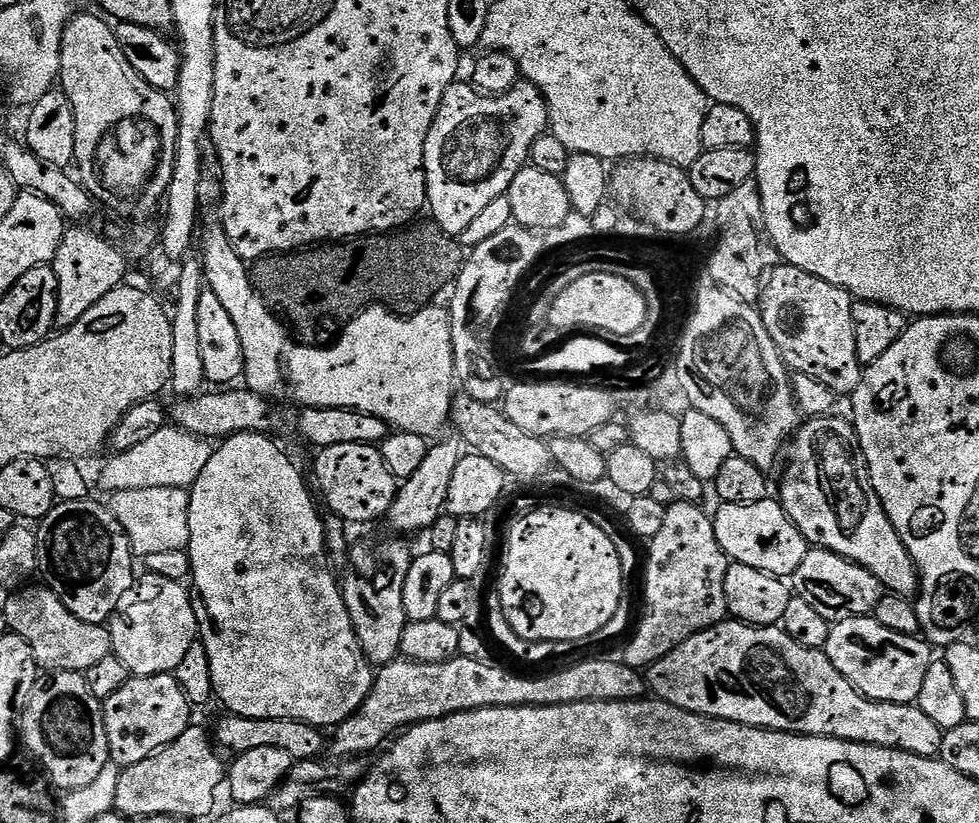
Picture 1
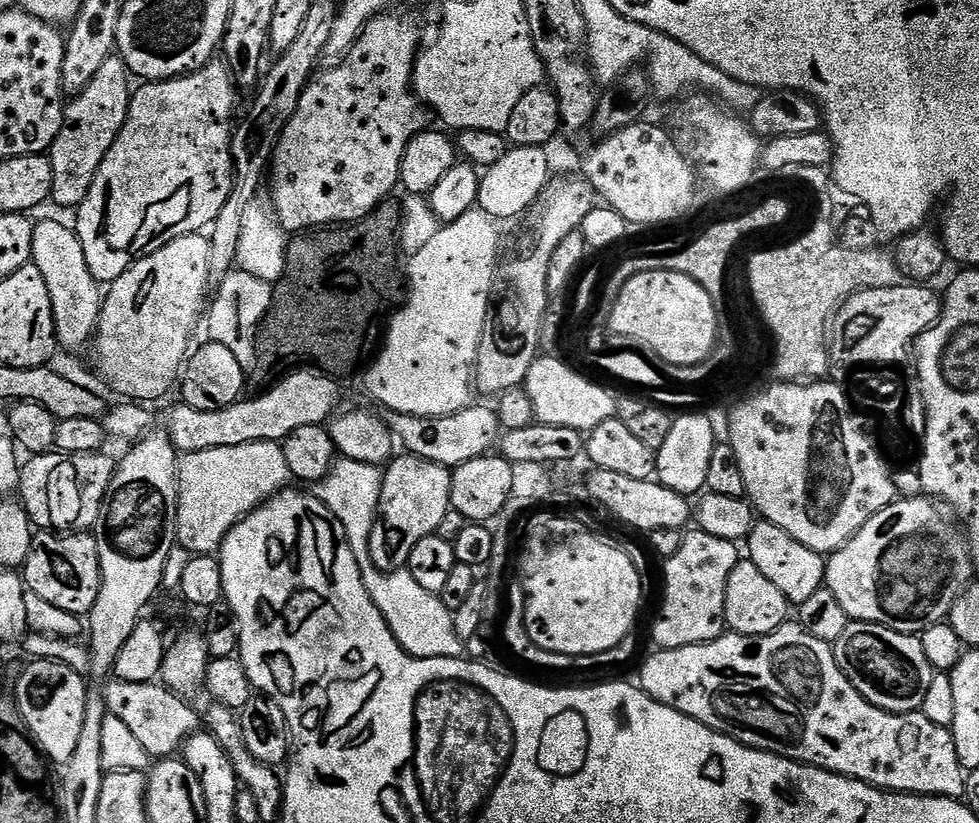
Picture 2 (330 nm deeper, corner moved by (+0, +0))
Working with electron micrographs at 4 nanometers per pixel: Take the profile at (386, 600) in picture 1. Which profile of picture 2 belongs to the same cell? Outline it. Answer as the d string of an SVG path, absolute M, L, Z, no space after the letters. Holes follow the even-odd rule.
M400 454L383 469L383 474L380 510L370 534L368 553L378 571L398 572L407 569L410 550L422 538L436 535L442 518L451 509L452 473L434 462L426 462L426 458Z

